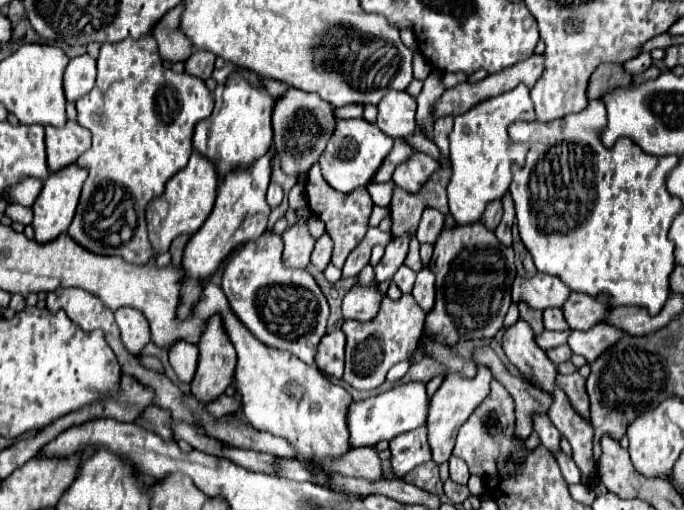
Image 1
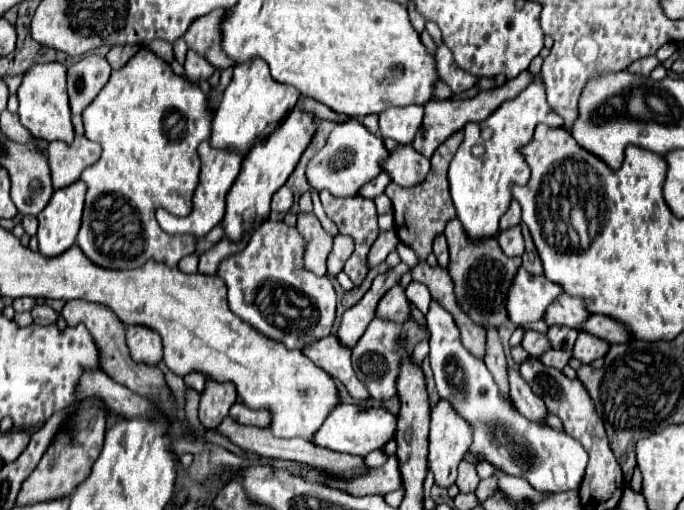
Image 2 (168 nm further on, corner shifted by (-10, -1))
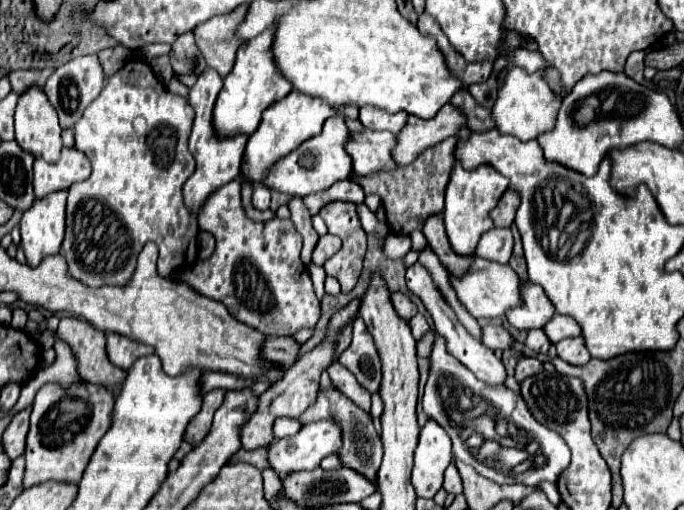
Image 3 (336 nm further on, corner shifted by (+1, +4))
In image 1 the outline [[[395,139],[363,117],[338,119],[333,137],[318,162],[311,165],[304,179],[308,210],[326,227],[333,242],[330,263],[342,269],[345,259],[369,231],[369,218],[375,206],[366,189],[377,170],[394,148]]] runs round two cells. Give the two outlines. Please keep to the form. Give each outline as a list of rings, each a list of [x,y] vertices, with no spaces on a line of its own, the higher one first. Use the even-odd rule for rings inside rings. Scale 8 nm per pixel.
[[[363,117],[338,119],[333,137],[327,142],[327,147],[318,160],[323,178],[329,186],[343,194],[349,194],[360,187],[367,187],[393,150],[394,142],[395,139]]]
[[[318,162],[311,165],[311,169],[306,175],[304,186],[308,210],[324,222],[326,234],[329,234],[333,242],[330,263],[334,264],[336,268],[342,269],[349,253],[362,242],[369,231],[369,218],[373,212],[373,206],[375,206],[374,201],[366,187],[360,187],[349,194],[343,194],[329,186],[329,183],[323,178]]]

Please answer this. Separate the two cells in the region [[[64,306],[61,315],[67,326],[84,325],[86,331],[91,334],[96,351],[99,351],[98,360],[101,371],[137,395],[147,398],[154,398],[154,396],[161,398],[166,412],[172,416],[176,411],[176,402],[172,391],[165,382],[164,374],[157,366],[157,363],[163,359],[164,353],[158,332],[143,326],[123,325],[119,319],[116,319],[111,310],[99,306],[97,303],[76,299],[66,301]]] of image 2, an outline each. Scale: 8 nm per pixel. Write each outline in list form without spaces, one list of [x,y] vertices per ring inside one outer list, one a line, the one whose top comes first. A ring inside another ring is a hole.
[[[83,300],[66,301],[61,315],[66,321],[67,326],[75,327],[84,325],[86,331],[89,331],[91,338],[95,343],[96,351],[99,351],[98,360],[101,371],[114,379],[116,383],[121,383],[128,390],[133,391],[137,395],[142,395],[147,398],[157,396],[162,399],[163,406],[169,416],[176,411],[176,402],[172,391],[165,382],[164,374],[156,365],[145,365],[145,363],[136,363],[130,359],[130,353],[126,344],[126,325],[119,322],[116,316],[112,314],[107,307],[99,306],[97,303],[90,303]]]
[[[126,326],[126,344],[130,359],[145,365],[158,365],[163,359],[160,335],[143,326]]]

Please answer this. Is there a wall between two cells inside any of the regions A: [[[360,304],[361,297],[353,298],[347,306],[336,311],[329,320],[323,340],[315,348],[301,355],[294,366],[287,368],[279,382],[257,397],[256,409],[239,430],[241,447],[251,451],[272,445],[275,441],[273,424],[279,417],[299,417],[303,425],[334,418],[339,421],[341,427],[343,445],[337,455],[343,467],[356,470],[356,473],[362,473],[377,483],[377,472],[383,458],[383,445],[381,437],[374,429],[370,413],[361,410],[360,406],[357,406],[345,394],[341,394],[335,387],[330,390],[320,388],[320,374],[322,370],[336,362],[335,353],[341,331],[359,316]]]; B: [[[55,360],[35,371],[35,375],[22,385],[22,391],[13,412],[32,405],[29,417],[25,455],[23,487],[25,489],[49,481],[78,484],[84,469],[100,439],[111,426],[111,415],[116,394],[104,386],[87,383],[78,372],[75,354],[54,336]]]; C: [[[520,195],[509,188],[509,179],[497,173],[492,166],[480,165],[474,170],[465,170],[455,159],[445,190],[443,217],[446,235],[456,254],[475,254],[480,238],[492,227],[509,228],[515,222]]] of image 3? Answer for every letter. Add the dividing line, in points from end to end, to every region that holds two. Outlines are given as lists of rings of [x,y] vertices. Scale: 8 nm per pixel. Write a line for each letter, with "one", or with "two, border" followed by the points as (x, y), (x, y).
A: two, border (321, 389), (317, 393), (315, 401), (299, 417)
B: two, border (87, 383), (64, 388), (55, 382), (47, 382), (35, 394), (31, 404)
C: two, border (508, 187), (490, 211), (490, 217), (494, 226)

